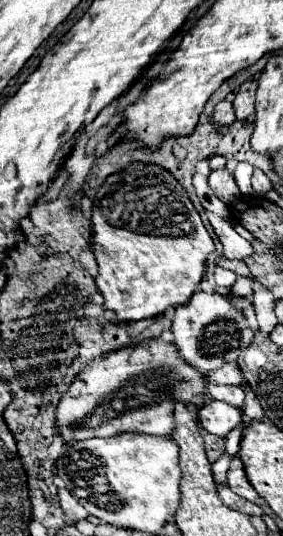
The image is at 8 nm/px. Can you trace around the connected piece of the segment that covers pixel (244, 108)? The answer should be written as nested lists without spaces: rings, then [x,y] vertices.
[[[245,81],[239,91],[235,93],[233,99],[233,107],[235,107],[235,115],[239,121],[247,121],[253,117],[255,113],[255,91],[257,91],[257,81]]]

